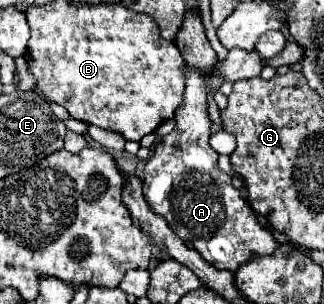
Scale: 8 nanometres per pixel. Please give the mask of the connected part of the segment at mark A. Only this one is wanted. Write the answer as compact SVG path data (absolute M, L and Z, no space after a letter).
M230 50L224 60L218 60L210 72L194 66L182 68L186 78L184 100L174 112L176 128L164 136L150 160L144 166L144 198L150 208L164 216L168 226L190 244L208 264L218 270L236 272L238 266L256 256L274 254L280 244L276 238L256 220L248 202L240 190L232 188L232 178L218 168L218 154L210 148L210 118L208 118L208 94L220 90L224 82L238 82L254 78L262 72L262 60L254 52Z

